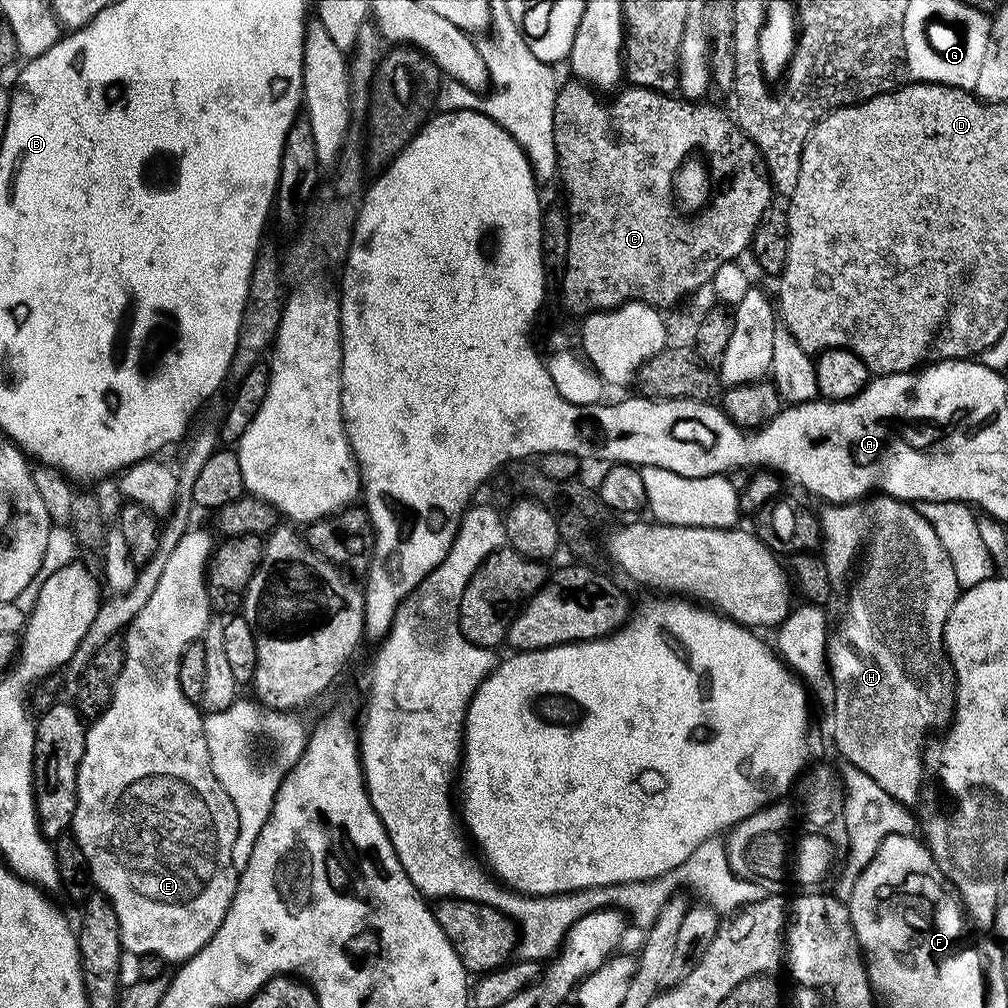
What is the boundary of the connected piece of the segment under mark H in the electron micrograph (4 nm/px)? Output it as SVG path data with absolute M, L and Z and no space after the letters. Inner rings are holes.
M872 494L867 498L852 500L848 504L828 504L819 509L820 539L822 541L822 559L828 575L830 605L830 631L828 633L828 670L832 677L834 688L834 706L830 711L832 717L832 740L836 748L845 756L847 763L853 768L862 770L862 774L870 774L890 798L905 806L920 796L920 787L924 784L926 773L926 741L929 739L928 728L947 729L952 722L952 715L956 709L956 675L952 663L948 661L948 651L944 649L944 627L946 618L950 618L950 610L954 606L956 597L962 589L954 576L950 558L943 550L934 529L926 518L919 514L915 506L906 500L896 500L892 496Z

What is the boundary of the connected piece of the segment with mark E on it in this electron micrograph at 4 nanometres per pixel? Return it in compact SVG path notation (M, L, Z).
M189 530L174 546L172 553L166 558L166 566L162 569L162 578L158 578L158 587L146 602L146 607L138 613L138 618L123 633L124 665L122 674L118 674L118 682L114 686L114 694L108 709L101 716L91 721L86 731L86 746L82 754L82 762L78 766L78 806L74 810L74 818L70 829L76 837L78 846L82 846L82 854L86 854L89 877L104 896L114 906L114 914L118 914L118 926L122 930L122 942L125 952L136 952L141 956L161 956L169 965L176 966L189 960L222 926L222 918L226 918L226 910L230 910L232 899L236 893L238 870L234 866L234 838L238 838L240 815L226 790L222 790L222 782L214 774L210 766L210 750L206 746L204 733L204 716L201 709L193 701L182 694L182 682L178 682L180 659L186 646L197 643L208 629L208 621L213 619L214 609L208 601L208 565L214 551L214 539L208 532Z

